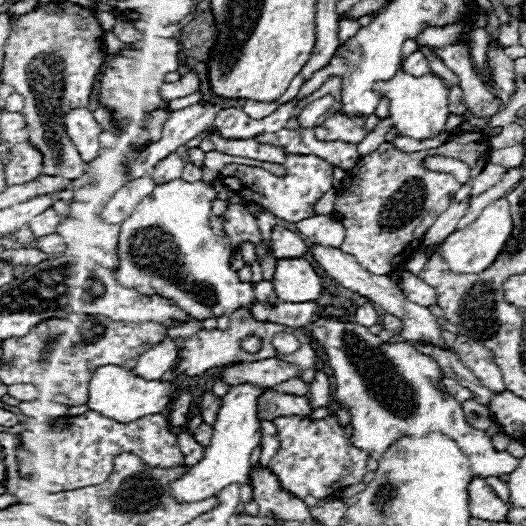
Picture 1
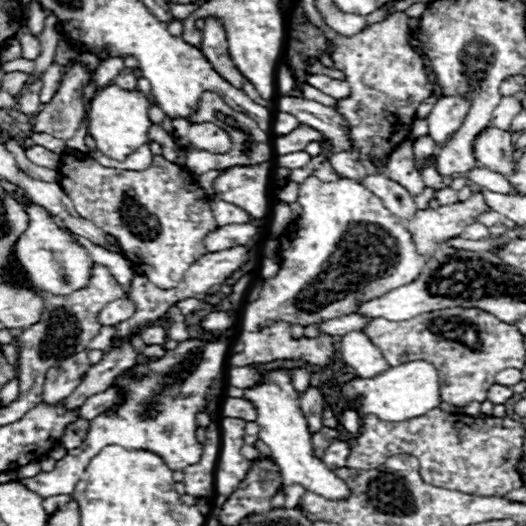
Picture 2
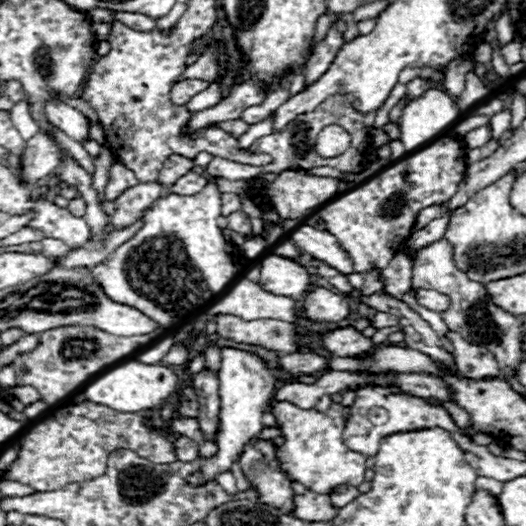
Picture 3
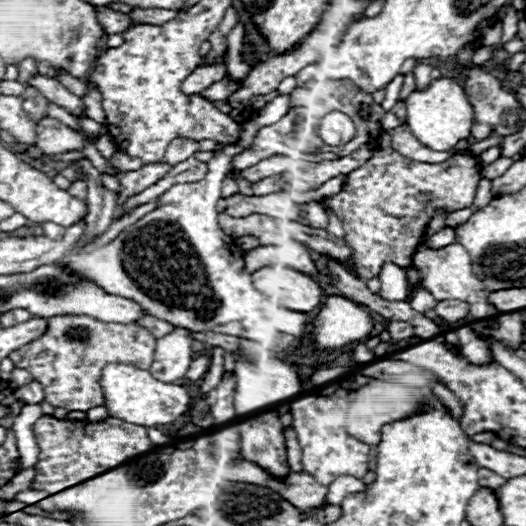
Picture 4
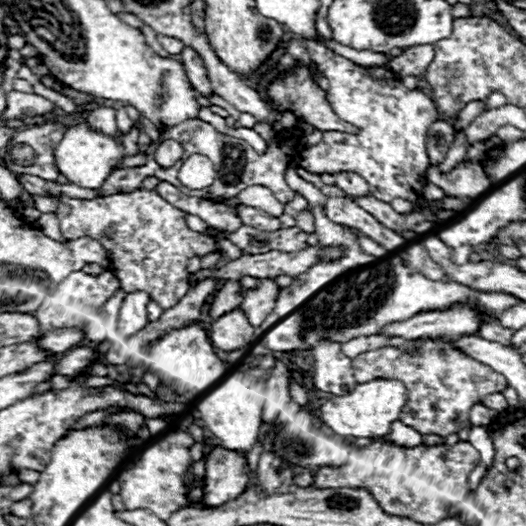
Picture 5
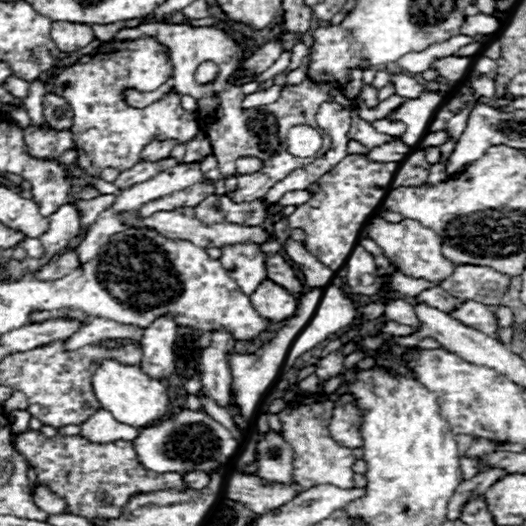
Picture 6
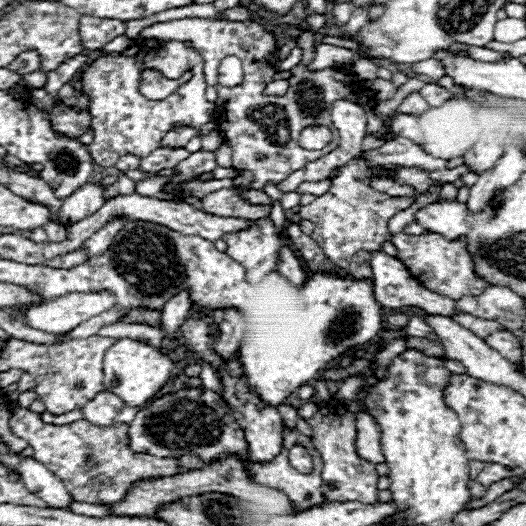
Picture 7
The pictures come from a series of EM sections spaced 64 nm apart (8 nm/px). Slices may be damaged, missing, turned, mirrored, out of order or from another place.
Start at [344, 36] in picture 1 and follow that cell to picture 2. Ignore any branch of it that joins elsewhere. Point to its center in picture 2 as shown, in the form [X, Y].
[273, 22]

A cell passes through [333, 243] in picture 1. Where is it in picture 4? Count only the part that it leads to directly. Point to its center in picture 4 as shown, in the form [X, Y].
[319, 219]

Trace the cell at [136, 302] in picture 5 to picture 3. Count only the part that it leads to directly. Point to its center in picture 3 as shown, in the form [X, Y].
[373, 283]

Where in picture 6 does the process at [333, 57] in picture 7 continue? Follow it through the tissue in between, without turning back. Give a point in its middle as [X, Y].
[300, 74]

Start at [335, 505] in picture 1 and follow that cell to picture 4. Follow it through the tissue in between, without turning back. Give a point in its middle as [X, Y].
[140, 491]

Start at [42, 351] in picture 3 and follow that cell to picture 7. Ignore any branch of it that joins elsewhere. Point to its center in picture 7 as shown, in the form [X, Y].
[68, 375]

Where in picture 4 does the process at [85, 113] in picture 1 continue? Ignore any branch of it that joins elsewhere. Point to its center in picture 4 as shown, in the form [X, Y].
[53, 89]

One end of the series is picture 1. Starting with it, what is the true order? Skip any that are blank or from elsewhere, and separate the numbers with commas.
1, 2, 3, 4, 5, 6, 7

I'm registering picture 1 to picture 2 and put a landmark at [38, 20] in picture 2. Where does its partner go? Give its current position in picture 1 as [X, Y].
[501, 8]

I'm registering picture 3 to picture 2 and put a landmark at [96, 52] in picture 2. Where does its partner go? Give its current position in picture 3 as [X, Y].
[446, 54]

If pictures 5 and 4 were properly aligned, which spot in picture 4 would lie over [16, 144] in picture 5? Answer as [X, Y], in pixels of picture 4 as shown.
[517, 109]

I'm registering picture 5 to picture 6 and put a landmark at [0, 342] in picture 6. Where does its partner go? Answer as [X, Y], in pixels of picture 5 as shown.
[497, 348]

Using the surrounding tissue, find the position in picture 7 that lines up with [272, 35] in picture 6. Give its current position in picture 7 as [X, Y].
[290, 30]

